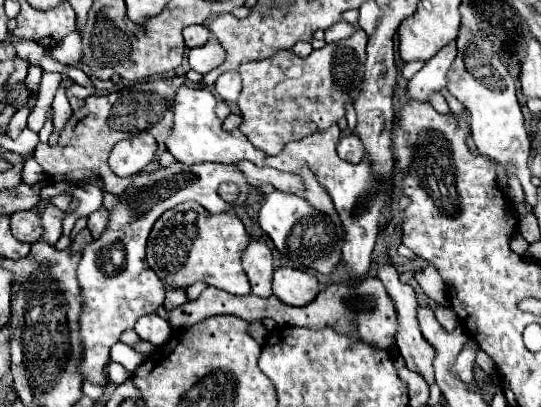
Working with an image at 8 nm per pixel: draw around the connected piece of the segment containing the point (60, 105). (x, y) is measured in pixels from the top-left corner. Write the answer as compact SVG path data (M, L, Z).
M62 74L63 81L60 83L59 89L52 103L52 108L54 110L53 114L53 124L54 131L49 138L48 144L53 146L56 145L59 138L59 133L64 127L66 121L71 117L73 111L69 104L68 98L66 96L66 89L73 83L73 80L67 77L67 75Z

